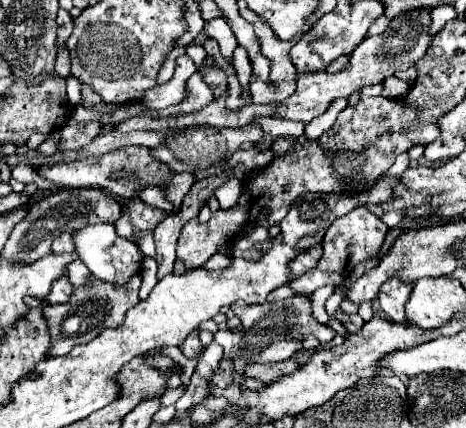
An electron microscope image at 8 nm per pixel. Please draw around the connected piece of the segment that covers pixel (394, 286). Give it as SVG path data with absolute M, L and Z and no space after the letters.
M389 279L387 283L383 283L379 291L379 305L387 319L391 319L391 323L407 323L405 303L411 295L411 289L413 285L407 285L399 279Z

